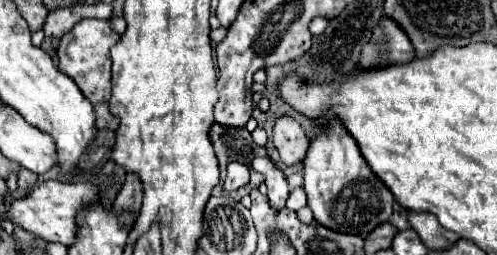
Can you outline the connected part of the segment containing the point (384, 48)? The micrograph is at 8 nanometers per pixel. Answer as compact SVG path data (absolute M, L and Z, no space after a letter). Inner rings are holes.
M383 17L379 27L375 27L371 43L363 47L363 57L359 59L359 65L365 69L385 67L391 63L405 63L411 59L415 59L411 41L403 33L403 29L393 23L393 19Z

